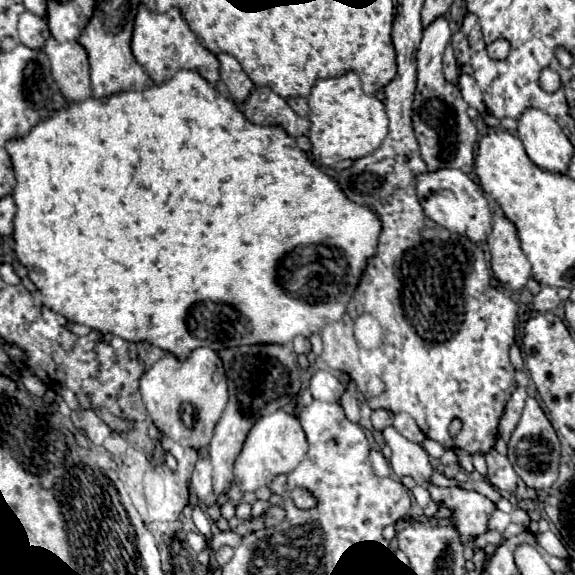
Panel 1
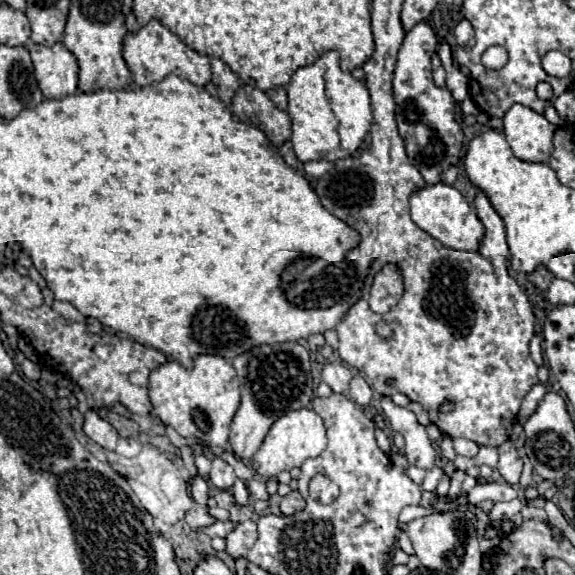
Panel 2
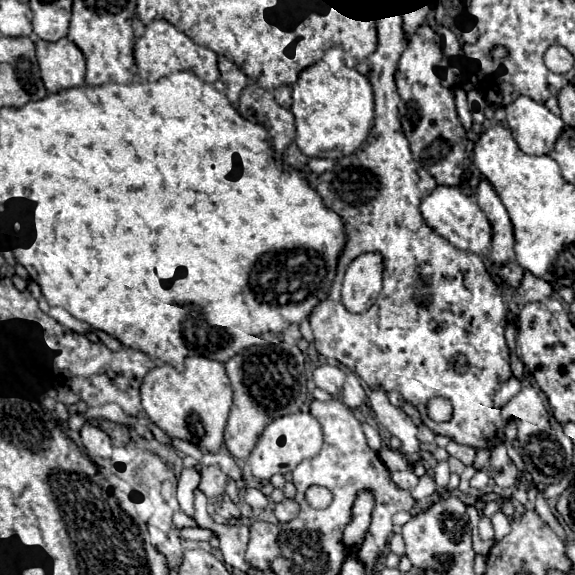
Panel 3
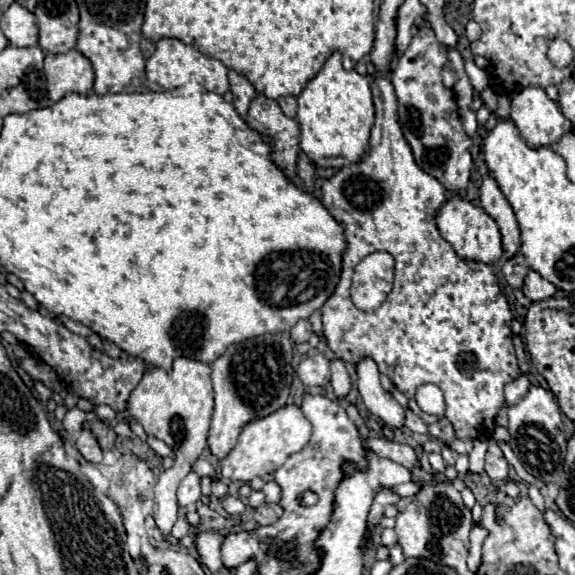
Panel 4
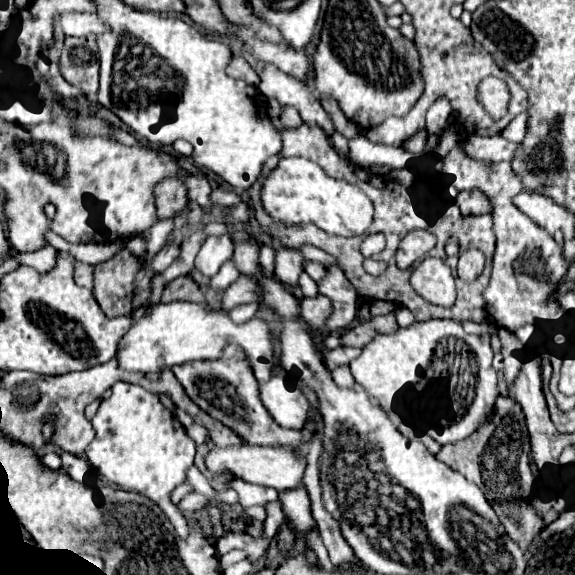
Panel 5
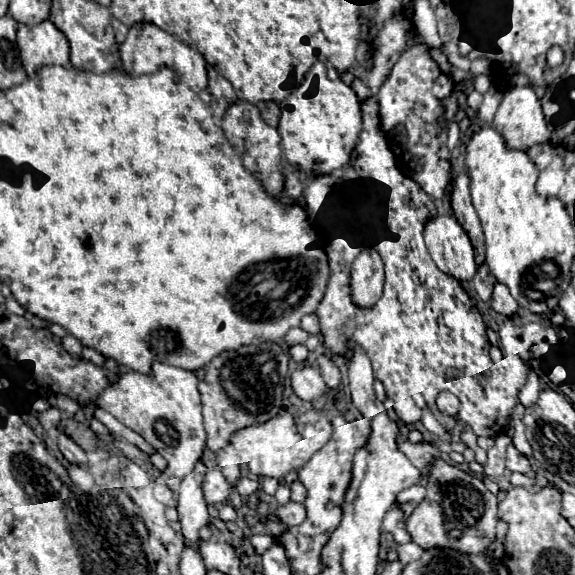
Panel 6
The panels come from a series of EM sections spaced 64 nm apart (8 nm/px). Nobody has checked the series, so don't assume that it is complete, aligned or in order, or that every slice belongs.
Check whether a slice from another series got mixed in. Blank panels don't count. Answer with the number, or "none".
5

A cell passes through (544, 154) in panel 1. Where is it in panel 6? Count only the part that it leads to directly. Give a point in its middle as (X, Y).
(518, 113)

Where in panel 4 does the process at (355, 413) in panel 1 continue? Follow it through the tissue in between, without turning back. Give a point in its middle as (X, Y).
(340, 381)

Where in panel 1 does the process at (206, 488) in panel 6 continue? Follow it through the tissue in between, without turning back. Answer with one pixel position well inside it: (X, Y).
(202, 481)

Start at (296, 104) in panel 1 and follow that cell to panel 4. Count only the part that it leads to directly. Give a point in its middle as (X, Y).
(289, 104)

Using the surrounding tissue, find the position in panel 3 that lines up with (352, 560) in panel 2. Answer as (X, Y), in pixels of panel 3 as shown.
(347, 565)

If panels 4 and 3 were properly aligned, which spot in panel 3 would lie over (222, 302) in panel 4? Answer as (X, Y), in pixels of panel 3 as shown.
(211, 298)

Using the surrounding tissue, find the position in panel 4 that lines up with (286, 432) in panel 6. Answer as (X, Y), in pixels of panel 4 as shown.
(291, 419)

